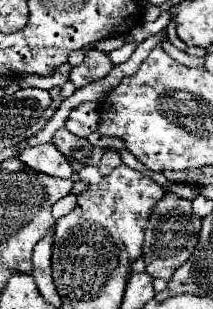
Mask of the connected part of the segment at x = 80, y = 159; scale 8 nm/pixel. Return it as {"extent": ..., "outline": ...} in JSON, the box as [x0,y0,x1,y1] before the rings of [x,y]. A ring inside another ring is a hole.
{"extent":[50,128,104,172],"outline":[[[58,128],[50,142],[66,156],[66,160],[70,162],[74,172],[82,170],[84,166],[98,164],[104,154],[104,148],[92,146],[86,138],[78,138],[78,136],[70,134],[66,128]]]}

